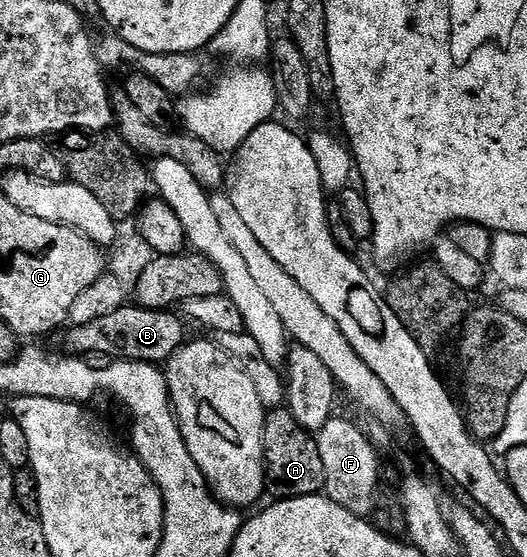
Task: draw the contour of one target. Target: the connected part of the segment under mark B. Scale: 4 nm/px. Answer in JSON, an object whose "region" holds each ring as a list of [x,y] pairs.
{"region":[[[139,304],[119,306],[109,314],[101,314],[98,318],[89,318],[76,324],[72,330],[72,346],[76,349],[73,351],[80,356],[93,350],[106,352],[110,356],[123,356],[133,362],[167,363],[186,341],[185,319],[177,314],[171,309],[151,310]]]}

